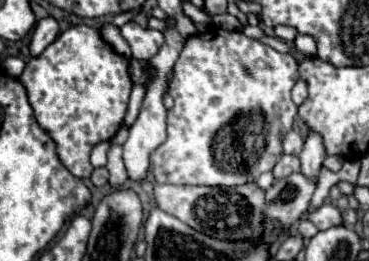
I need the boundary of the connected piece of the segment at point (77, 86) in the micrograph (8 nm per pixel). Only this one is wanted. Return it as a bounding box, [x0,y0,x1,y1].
[19,25,133,179]

